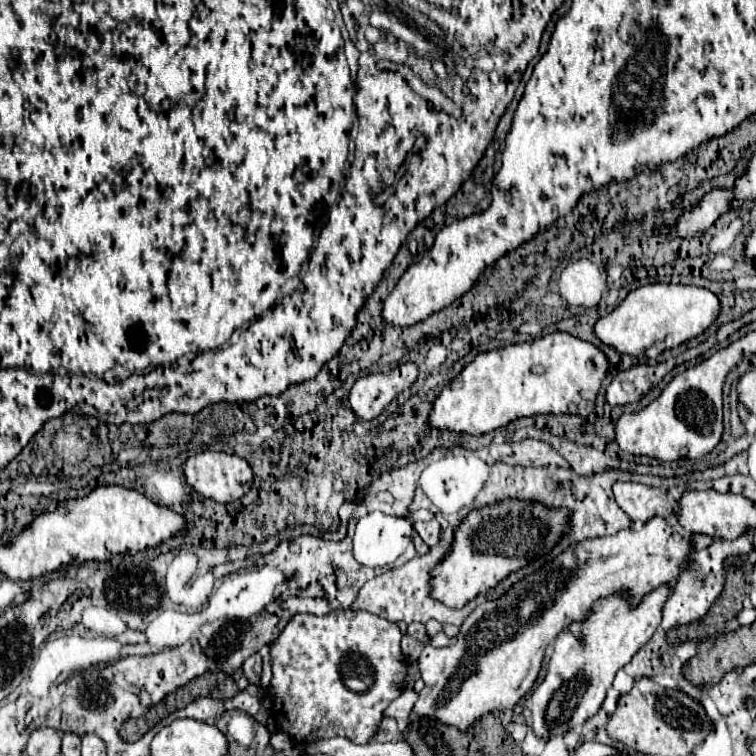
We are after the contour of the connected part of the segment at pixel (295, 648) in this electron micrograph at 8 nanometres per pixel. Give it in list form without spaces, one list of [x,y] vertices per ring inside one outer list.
[[[346,609],[346,611],[334,611],[334,613],[328,613],[328,615],[296,615],[290,619],[290,623],[286,625],[286,629],[280,633],[280,637],[270,645],[270,657],[272,657],[272,683],[268,687],[268,699],[272,703],[272,715],[274,719],[278,721],[278,725],[282,727],[282,731],[294,741],[294,743],[300,743],[300,745],[310,745],[312,741],[316,739],[328,739],[328,737],[346,737],[350,739],[352,743],[368,743],[372,741],[372,737],[376,735],[378,731],[378,725],[384,717],[384,709],[402,693],[404,689],[404,677],[406,677],[406,661],[404,661],[404,655],[400,651],[400,627],[396,623],[390,623],[382,617],[376,617],[374,613],[368,613],[368,611],[352,611],[352,609]]]

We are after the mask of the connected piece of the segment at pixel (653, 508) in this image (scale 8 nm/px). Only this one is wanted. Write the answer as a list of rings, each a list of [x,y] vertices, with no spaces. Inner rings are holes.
[[[614,483],[614,497],[620,509],[624,509],[632,521],[646,523],[656,515],[670,517],[674,513],[662,489],[642,483]]]

